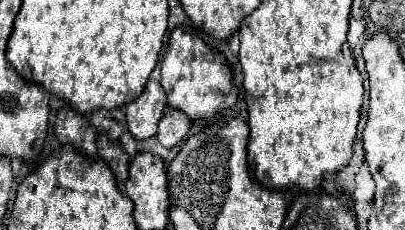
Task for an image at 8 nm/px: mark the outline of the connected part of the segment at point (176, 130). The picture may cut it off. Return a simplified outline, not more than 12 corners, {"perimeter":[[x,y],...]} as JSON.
{"perimeter":[[166,106],[156,138],[172,148],[190,130],[190,118]]}

